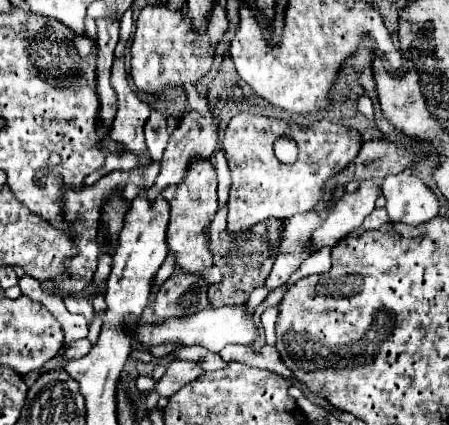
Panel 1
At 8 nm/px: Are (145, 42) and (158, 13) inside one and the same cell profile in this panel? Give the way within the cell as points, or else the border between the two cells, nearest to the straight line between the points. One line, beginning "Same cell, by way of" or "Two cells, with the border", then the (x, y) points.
Same cell, by way of (150, 28)

